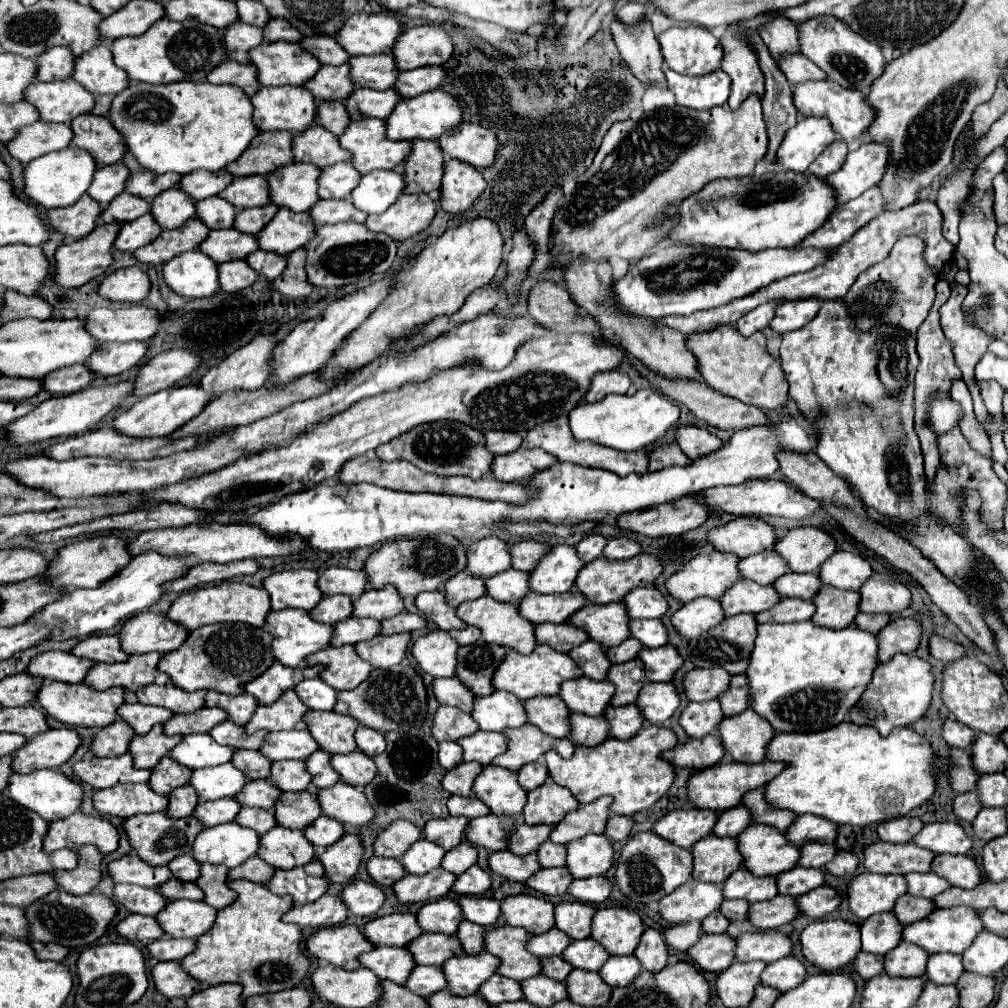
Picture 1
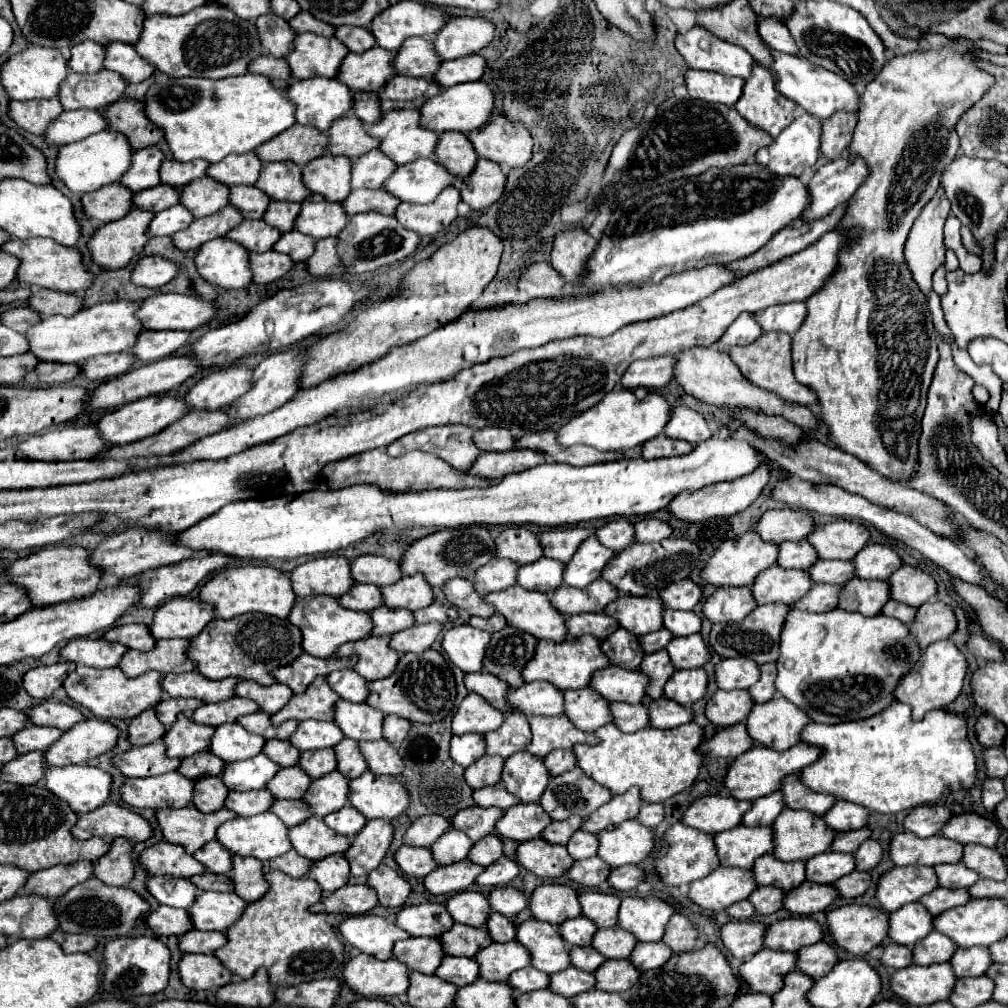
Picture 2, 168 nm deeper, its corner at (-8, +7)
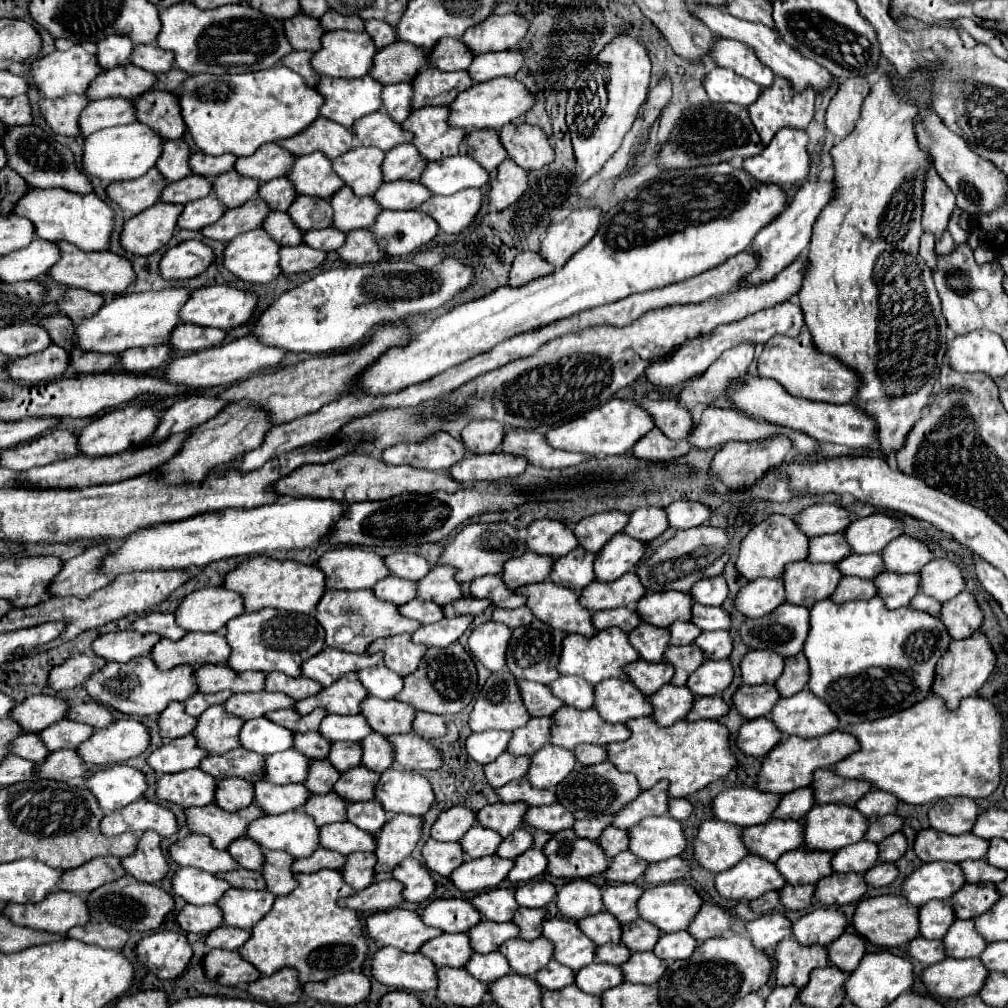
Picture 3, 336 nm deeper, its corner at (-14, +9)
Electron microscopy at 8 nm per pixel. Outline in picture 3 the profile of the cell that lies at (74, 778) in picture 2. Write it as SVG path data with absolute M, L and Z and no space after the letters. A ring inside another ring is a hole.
M112 765L86 777L86 787L96 795L102 811L118 811L146 795L146 775L128 765Z

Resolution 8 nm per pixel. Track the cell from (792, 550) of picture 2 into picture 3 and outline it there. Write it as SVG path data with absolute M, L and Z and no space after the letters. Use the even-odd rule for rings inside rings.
M842 533L820 535L820 537L810 539L808 561L812 563L840 563L848 555L852 555L852 551Z

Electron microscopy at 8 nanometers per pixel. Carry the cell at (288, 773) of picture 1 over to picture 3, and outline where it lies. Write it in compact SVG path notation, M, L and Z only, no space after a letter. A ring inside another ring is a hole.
M346 741L332 743L328 761L338 771L348 771L350 767L360 765L360 759L362 759L362 747L360 747L360 743L346 743Z

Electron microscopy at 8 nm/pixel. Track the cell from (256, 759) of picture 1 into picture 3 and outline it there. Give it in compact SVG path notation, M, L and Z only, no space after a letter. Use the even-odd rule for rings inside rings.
M318 731L296 733L296 737L294 737L294 747L312 759L326 759L326 755L330 753L330 745L332 745L332 741L322 739L322 735L318 735Z

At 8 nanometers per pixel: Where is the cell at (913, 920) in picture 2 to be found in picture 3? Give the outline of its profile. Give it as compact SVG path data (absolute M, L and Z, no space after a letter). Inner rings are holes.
M946 901L926 903L926 907L920 909L920 935L926 939L942 939L942 935L946 935L954 919L956 915L952 903Z

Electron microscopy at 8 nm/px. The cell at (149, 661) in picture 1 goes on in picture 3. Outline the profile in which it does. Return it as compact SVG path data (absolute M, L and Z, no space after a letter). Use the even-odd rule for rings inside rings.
M188 633L180 641L158 641L152 657L160 669L174 669L186 661L198 667L208 663L218 665L230 657L230 645L222 633Z

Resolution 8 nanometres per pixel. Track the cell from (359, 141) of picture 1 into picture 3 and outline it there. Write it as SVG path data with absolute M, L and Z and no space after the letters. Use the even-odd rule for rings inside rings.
M424 107L412 111L404 123L404 127L416 135L412 143L428 161L458 155L464 147L468 131L448 125L448 117L448 107Z

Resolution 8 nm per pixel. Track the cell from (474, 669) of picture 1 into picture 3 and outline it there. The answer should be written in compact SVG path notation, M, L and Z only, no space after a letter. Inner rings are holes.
M534 619L530 625L526 627L518 627L514 629L512 635L512 643L508 647L506 653L506 665L512 671L512 675L516 675L518 679L528 679L528 681L538 681L538 683L552 683L554 679L560 677L558 673L558 655L562 653L562 639L568 633L558 631L554 627L550 627L548 623L542 623L538 619Z

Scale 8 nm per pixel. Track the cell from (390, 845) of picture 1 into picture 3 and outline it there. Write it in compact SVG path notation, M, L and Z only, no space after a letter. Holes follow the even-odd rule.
M450 807L444 811L432 827L432 839L436 841L460 841L466 831L476 825L476 813L468 807Z

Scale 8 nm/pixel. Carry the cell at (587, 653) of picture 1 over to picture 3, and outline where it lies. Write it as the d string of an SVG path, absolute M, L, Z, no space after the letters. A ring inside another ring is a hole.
M642 623L638 629L630 633L630 643L634 643L634 649L640 653L646 661L662 661L664 651L670 645L670 629L660 629L648 623Z

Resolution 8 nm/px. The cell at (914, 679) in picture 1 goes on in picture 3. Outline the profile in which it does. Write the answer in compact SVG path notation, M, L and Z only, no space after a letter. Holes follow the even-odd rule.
M976 631L974 635L962 639L962 641L952 641L948 647L948 653L938 661L936 667L936 679L934 679L934 693L940 695L948 709L956 709L958 703L964 697L970 697L978 693L978 689L984 685L984 681L990 677L990 673L996 667L996 653L988 641L988 637L982 631Z

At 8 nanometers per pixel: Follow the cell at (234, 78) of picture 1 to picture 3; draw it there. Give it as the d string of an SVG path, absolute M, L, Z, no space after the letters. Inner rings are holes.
M294 51L294 53L290 53L290 55L286 55L286 57L282 59L282 65L286 65L286 67L290 67L292 71L300 73L310 87L316 87L316 85L320 83L320 75L310 67L310 59L312 59L312 53Z

